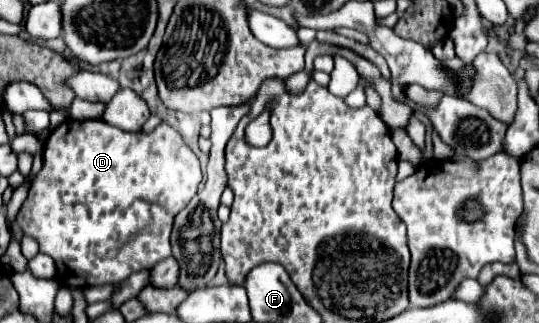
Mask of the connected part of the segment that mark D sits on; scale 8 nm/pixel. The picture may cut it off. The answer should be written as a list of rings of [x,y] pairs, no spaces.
[[[67,119],[65,125],[55,127],[51,131],[51,135],[47,137],[43,157],[45,157],[43,169],[39,171],[39,175],[35,177],[35,181],[29,187],[29,195],[27,195],[23,207],[17,215],[17,223],[19,223],[19,227],[25,235],[31,235],[39,241],[41,253],[53,257],[53,261],[57,265],[55,279],[63,287],[85,289],[85,287],[99,287],[99,285],[117,285],[119,281],[123,281],[131,273],[137,273],[141,269],[151,269],[153,265],[157,265],[159,261],[163,261],[165,257],[171,255],[169,235],[171,235],[171,229],[173,229],[173,219],[193,199],[193,195],[197,193],[197,185],[201,181],[201,169],[199,169],[197,155],[185,145],[181,135],[173,127],[169,127],[167,123],[159,123],[151,133],[141,133],[141,131],[139,133],[127,133],[127,131],[121,131],[121,129],[105,123],[103,119],[97,119],[97,121]]]

